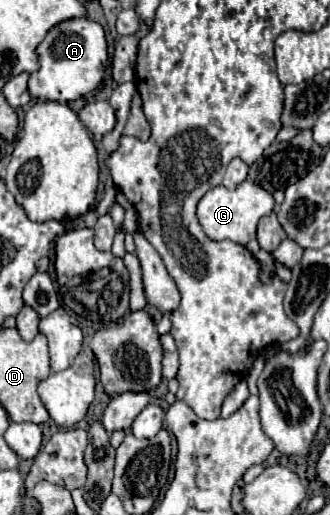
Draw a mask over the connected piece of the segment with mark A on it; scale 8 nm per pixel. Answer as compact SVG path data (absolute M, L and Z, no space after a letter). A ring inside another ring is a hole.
M88 17L64 21L62 25L50 29L50 33L38 45L40 69L30 75L28 89L32 97L50 99L58 103L70 103L80 97L86 97L94 93L100 81L104 79L106 67L102 59L108 59L108 43L104 27L96 21L90 21Z

